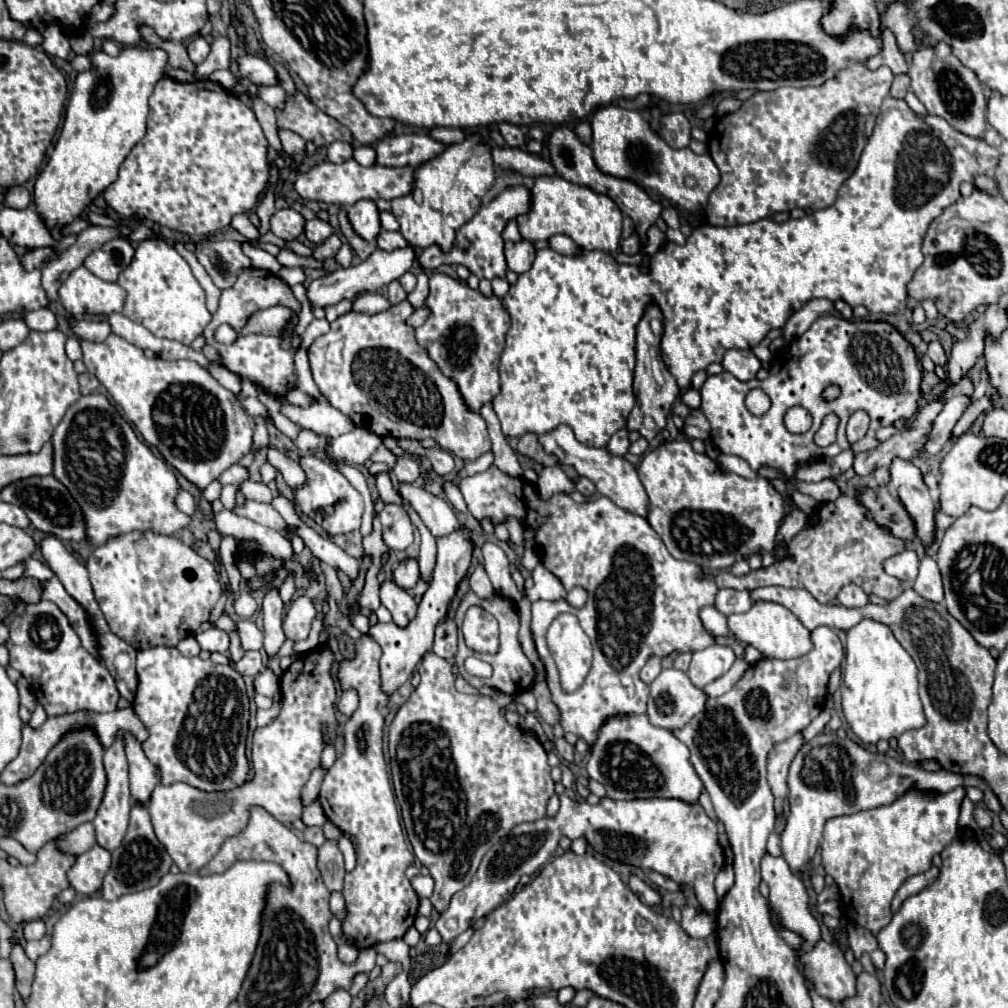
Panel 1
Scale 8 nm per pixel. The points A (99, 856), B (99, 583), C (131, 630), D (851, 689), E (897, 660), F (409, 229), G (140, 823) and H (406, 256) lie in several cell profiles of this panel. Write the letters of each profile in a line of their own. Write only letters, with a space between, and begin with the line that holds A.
A
B C
D E
F
G
H

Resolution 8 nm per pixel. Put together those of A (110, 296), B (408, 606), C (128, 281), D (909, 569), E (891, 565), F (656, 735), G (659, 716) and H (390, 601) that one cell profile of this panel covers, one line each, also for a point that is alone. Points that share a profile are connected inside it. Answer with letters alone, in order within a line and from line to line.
A
B H
C
D E
F
G

